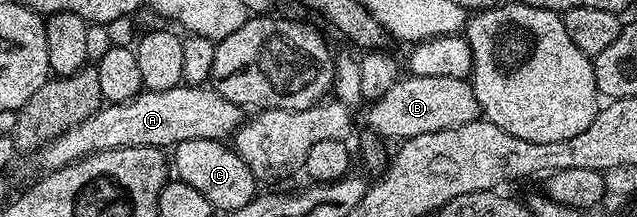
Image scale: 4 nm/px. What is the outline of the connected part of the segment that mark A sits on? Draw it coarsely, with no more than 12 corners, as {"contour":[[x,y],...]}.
{"contour":[[208,85],[143,90],[40,148],[41,172],[95,151],[227,140],[245,108]]}

